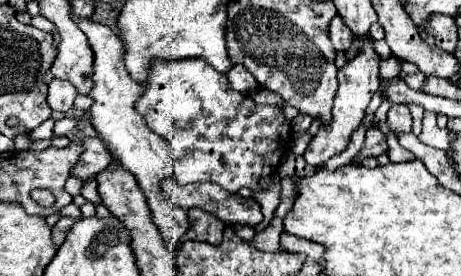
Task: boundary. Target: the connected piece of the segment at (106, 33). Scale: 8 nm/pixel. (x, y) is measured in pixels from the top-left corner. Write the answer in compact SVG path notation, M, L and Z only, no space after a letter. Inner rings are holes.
M79 20L77 26L89 38L89 46L95 54L95 74L93 74L95 88L89 94L95 98L95 104L89 110L91 124L97 130L97 134L101 136L101 140L107 144L109 152L137 178L137 182L147 198L147 204L151 208L153 222L159 226L167 248L177 252L179 244L181 244L181 236L189 230L189 220L187 220L185 210L169 206L169 200L165 198L165 194L161 190L161 178L173 176L173 160L169 156L169 142L165 142L165 138L161 138L159 134L149 130L149 126L145 124L141 114L135 110L135 102L145 92L145 86L139 82L133 82L133 78L125 72L123 42L111 28L101 26L93 20Z

